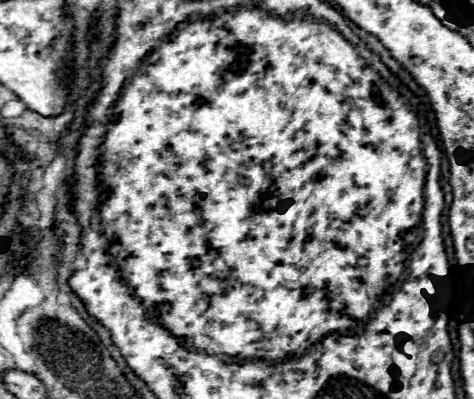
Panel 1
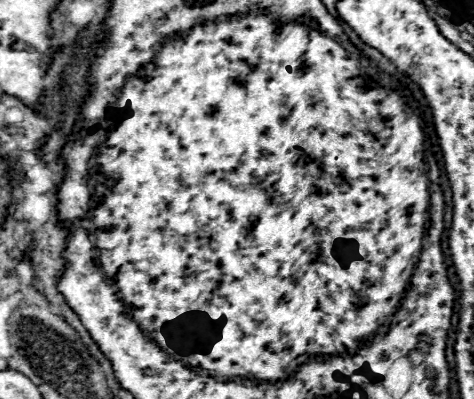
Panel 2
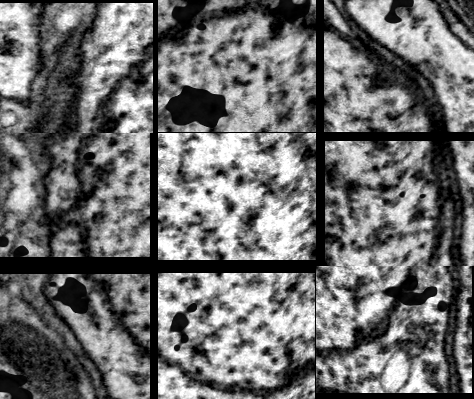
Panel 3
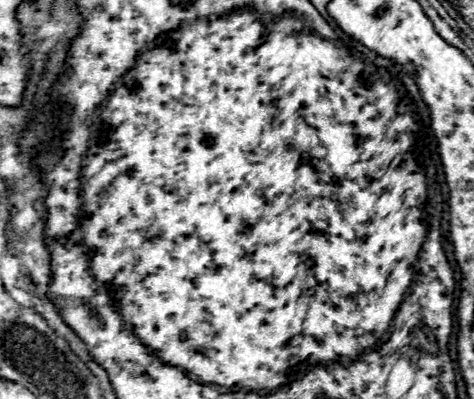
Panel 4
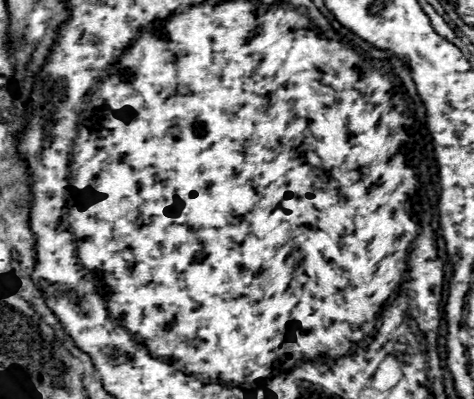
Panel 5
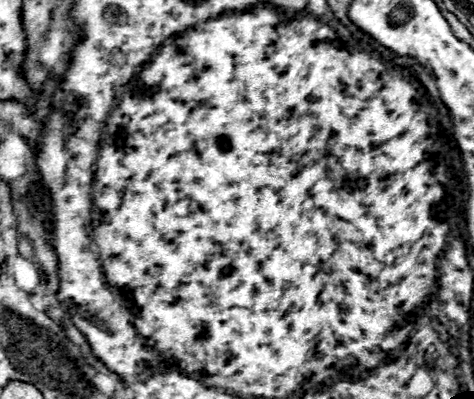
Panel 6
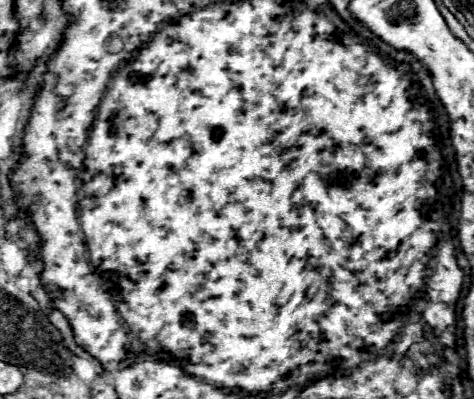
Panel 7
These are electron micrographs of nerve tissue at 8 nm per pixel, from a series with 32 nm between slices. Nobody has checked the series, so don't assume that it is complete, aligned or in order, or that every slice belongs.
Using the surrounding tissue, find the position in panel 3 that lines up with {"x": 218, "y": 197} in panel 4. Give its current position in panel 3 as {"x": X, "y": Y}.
{"x": 224, "y": 185}

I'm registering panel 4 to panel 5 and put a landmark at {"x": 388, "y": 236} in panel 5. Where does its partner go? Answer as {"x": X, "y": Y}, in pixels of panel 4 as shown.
{"x": 399, "y": 241}

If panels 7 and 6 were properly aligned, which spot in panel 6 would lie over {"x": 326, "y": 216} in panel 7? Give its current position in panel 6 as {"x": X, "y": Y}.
{"x": 337, "y": 222}

